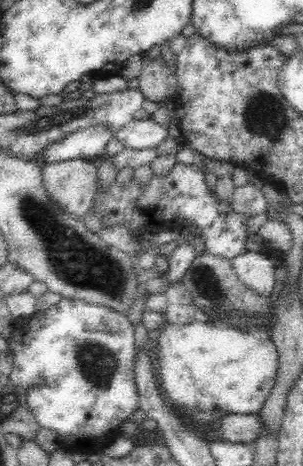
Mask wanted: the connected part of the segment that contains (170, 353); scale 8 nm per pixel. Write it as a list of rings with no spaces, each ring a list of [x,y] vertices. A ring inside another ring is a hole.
[[[198,318],[194,322],[179,326],[165,323],[164,330],[156,341],[159,369],[158,385],[169,404],[186,406],[202,411],[220,410],[224,414],[252,414],[258,412],[272,388],[278,370],[278,349],[270,336],[250,331],[243,331],[230,325],[210,323]]]

